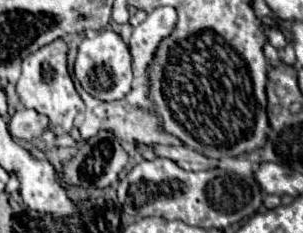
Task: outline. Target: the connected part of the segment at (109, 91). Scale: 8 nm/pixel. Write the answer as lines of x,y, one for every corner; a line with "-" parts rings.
100,30
96,38
84,38
78,48
74,74
82,88
98,100
120,100
130,92
132,84
132,54
128,44
114,30

